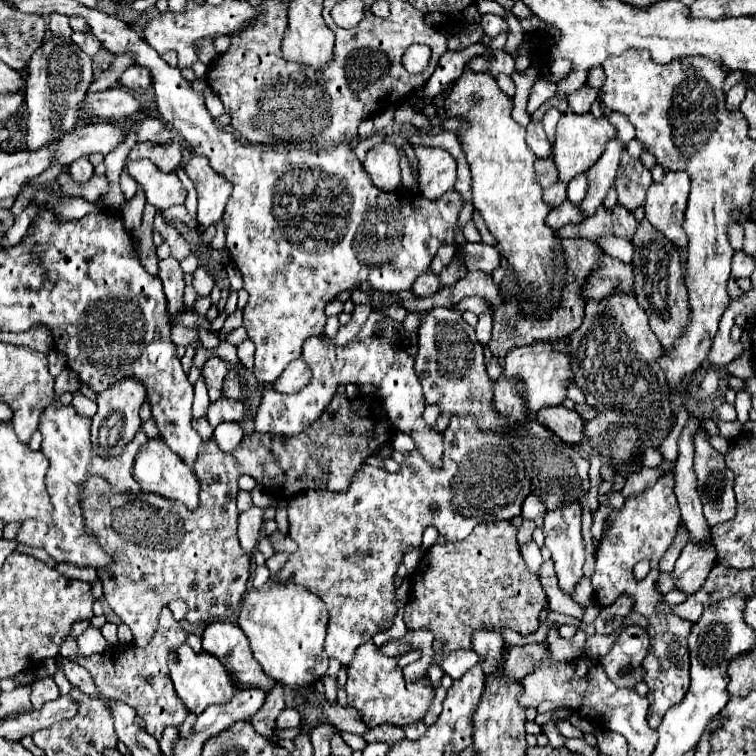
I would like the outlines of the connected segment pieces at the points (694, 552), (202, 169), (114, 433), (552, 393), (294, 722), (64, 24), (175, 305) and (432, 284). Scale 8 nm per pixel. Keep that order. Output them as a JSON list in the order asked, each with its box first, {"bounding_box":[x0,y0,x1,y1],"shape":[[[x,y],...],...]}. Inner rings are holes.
[{"bounding_box":[674,543,716,595],"shape":[[[688,543],[682,549],[682,555],[678,557],[674,565],[674,585],[676,589],[684,591],[686,595],[696,593],[702,583],[706,581],[708,573],[716,565],[716,549],[712,543],[704,543],[704,547],[696,547],[696,543]]]},{"bounding_box":[184,155,232,227],"shape":[[[194,155],[184,169],[198,193],[198,223],[202,227],[216,225],[222,219],[226,201],[232,193],[232,185],[220,179],[220,175],[210,167],[206,157]]]},{"bounding_box":[90,379,146,459],"shape":[[[122,379],[98,395],[98,401],[96,401],[98,413],[92,417],[92,437],[90,439],[92,439],[92,449],[100,457],[106,459],[106,457],[120,455],[120,451],[124,451],[124,447],[134,439],[136,431],[140,429],[138,409],[144,403],[144,399],[146,399],[144,385],[134,379]]]},{"bounding_box":[504,341,574,413],"shape":[[[548,341],[532,343],[526,347],[516,347],[514,351],[510,351],[506,357],[506,363],[504,363],[504,375],[516,377],[524,383],[526,403],[528,403],[530,413],[536,413],[542,407],[562,405],[562,401],[566,399],[568,381],[574,379],[572,369],[570,369],[570,359],[568,359],[568,347],[566,349],[554,349],[554,345]]]},{"bounding_box":[276,709,302,729],"shape":[[[284,709],[278,719],[276,719],[276,727],[278,729],[292,729],[292,727],[300,727],[302,717],[296,709]]]},{"bounding_box":[50,13,72,37],"shape":[[[52,13],[50,15],[50,31],[52,35],[64,35],[64,37],[70,37],[72,35],[72,29],[68,25],[68,17],[60,15],[60,13]]]},{"bounding_box":[160,257,184,319],"shape":[[[174,257],[160,261],[160,279],[164,283],[164,293],[168,299],[168,313],[174,319],[178,313],[184,311],[184,273]]]},{"bounding_box":[410,271,438,297],"shape":[[[432,271],[420,275],[420,279],[416,279],[416,283],[410,289],[416,297],[430,297],[438,291],[438,275],[434,275]]]}]

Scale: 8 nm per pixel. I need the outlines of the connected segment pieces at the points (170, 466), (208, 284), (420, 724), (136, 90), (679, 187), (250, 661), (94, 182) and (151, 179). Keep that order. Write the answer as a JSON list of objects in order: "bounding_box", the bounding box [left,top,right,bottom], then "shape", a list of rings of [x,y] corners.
[{"bounding_box":[132,439,200,511],"shape":[[[148,439],[148,443],[140,447],[132,467],[132,477],[136,479],[136,483],[140,483],[140,489],[146,493],[156,493],[166,499],[178,499],[190,511],[198,507],[200,485],[194,471],[188,467],[188,463],[184,463],[184,459],[180,459],[180,455],[176,455],[168,445],[164,445],[162,439]]]},{"bounding_box":[192,267,214,295],"shape":[[[198,267],[196,273],[194,273],[194,281],[192,281],[192,285],[196,287],[198,295],[210,295],[210,291],[212,291],[212,287],[214,287],[214,279],[210,277],[208,271],[204,271],[202,267]]]},{"bounding_box":[404,721,426,739],"shape":[[[416,721],[416,723],[410,723],[408,727],[404,727],[404,731],[406,731],[408,739],[420,739],[426,733],[426,725],[424,725],[424,721]]]},{"bounding_box":[120,65,152,95],"shape":[[[132,65],[130,69],[126,69],[120,77],[120,83],[132,91],[134,95],[144,95],[150,91],[152,87],[152,77],[150,77],[150,71],[146,67],[140,67],[140,65]]]},{"bounding_box":[644,171,690,247],"shape":[[[668,171],[660,183],[652,183],[644,201],[646,219],[676,247],[688,245],[688,237],[682,229],[688,193],[690,177],[684,171]]]},{"bounding_box":[202,621,276,691],"shape":[[[222,621],[208,625],[202,635],[202,647],[206,653],[220,659],[236,689],[260,687],[262,691],[270,691],[276,685],[274,679],[264,675],[260,663],[250,651],[248,637],[238,625]]]},{"bounding_box":[60,175,108,201],"shape":[[[60,175],[60,187],[64,187],[64,191],[60,193],[68,193],[72,197],[82,197],[82,199],[88,199],[88,201],[96,201],[102,193],[106,193],[108,189],[108,179],[102,175],[94,175],[88,183],[72,183],[70,175]]]},{"bounding_box":[126,161,186,211],"shape":[[[126,161],[130,175],[144,187],[148,203],[164,211],[172,205],[182,205],[186,199],[186,189],[182,187],[176,173],[160,171],[152,161]]]}]

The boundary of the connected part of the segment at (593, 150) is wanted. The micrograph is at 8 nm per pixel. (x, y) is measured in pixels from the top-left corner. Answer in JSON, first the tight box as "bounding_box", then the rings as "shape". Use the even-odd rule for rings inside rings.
{"bounding_box":[554,113,616,183],"shape":[[[564,113],[558,129],[556,129],[556,143],[554,143],[554,163],[558,167],[560,173],[560,181],[568,183],[570,179],[574,179],[580,173],[586,173],[604,153],[604,147],[610,139],[616,137],[616,129],[608,123],[606,117],[592,117],[592,113],[588,115],[576,115],[576,113]]]}

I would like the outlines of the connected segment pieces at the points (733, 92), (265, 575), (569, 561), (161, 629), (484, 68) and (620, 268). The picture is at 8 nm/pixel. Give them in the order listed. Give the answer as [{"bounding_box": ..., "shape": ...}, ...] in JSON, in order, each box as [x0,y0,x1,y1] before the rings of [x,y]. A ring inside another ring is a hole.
[{"bounding_box":[726,83,746,109],"shape":[[[738,83],[738,85],[734,85],[732,89],[726,93],[726,105],[728,105],[728,109],[740,109],[740,103],[742,103],[742,99],[744,99],[744,95],[746,95],[746,87],[744,87],[744,83]]]},{"bounding_box":[252,565,270,589],"shape":[[[266,565],[257,566],[255,569],[252,586],[256,589],[260,589],[269,579],[270,572]]]},{"bounding_box":[544,503,584,593],"shape":[[[560,503],[556,511],[548,511],[544,517],[544,535],[546,535],[546,547],[552,553],[552,561],[556,565],[556,575],[560,581],[560,589],[564,593],[570,593],[572,587],[582,579],[582,565],[584,565],[584,541],[582,541],[582,529],[580,529],[580,515],[582,505],[576,503]]]},{"bounding_box":[92,607,188,739],"shape":[[[164,607],[158,629],[148,647],[140,649],[136,645],[120,645],[118,649],[92,657],[94,659],[92,679],[98,685],[100,695],[132,705],[138,717],[144,719],[146,731],[156,739],[160,739],[164,727],[168,725],[180,727],[188,715],[188,709],[184,707],[184,703],[180,703],[168,675],[168,661],[176,657],[176,647],[180,647],[184,641],[186,641],[186,631],[178,621],[174,621],[170,609]]]},{"bounding_box":[470,51,514,77],"shape":[[[488,51],[480,57],[474,57],[470,61],[472,71],[476,73],[488,73],[490,77],[498,77],[502,73],[512,75],[514,73],[514,57],[508,55],[506,51]]]},{"bounding_box":[584,255,634,301],"shape":[[[610,255],[600,259],[600,271],[588,275],[588,287],[584,287],[584,301],[600,301],[612,291],[632,291],[634,287],[632,265],[624,265]]]}]

